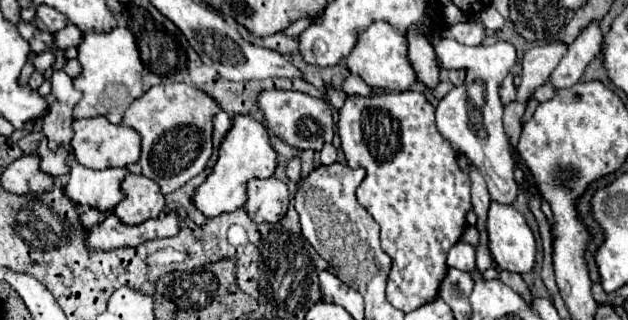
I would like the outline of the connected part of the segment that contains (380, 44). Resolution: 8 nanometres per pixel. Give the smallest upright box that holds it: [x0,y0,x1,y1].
[347,21,415,91]

